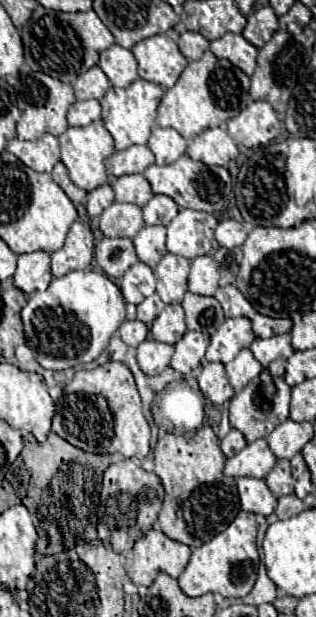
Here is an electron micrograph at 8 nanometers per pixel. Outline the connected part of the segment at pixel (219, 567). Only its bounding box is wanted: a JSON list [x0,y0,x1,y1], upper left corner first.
[178,511,260,599]

